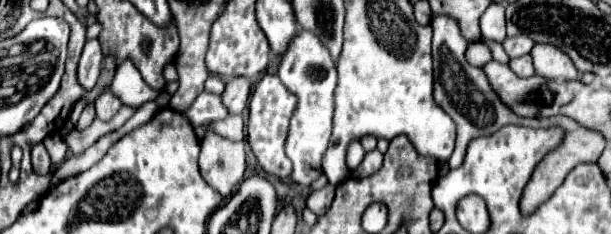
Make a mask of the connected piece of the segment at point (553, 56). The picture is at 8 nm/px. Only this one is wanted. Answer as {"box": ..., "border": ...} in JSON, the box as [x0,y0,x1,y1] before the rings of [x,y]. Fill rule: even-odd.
{"box":[530,43,578,81],"border":[[[536,43],[530,51],[534,59],[534,69],[538,75],[546,79],[558,79],[558,81],[570,81],[576,79],[578,71],[570,57],[564,51],[558,51],[554,45],[546,43]]]}

